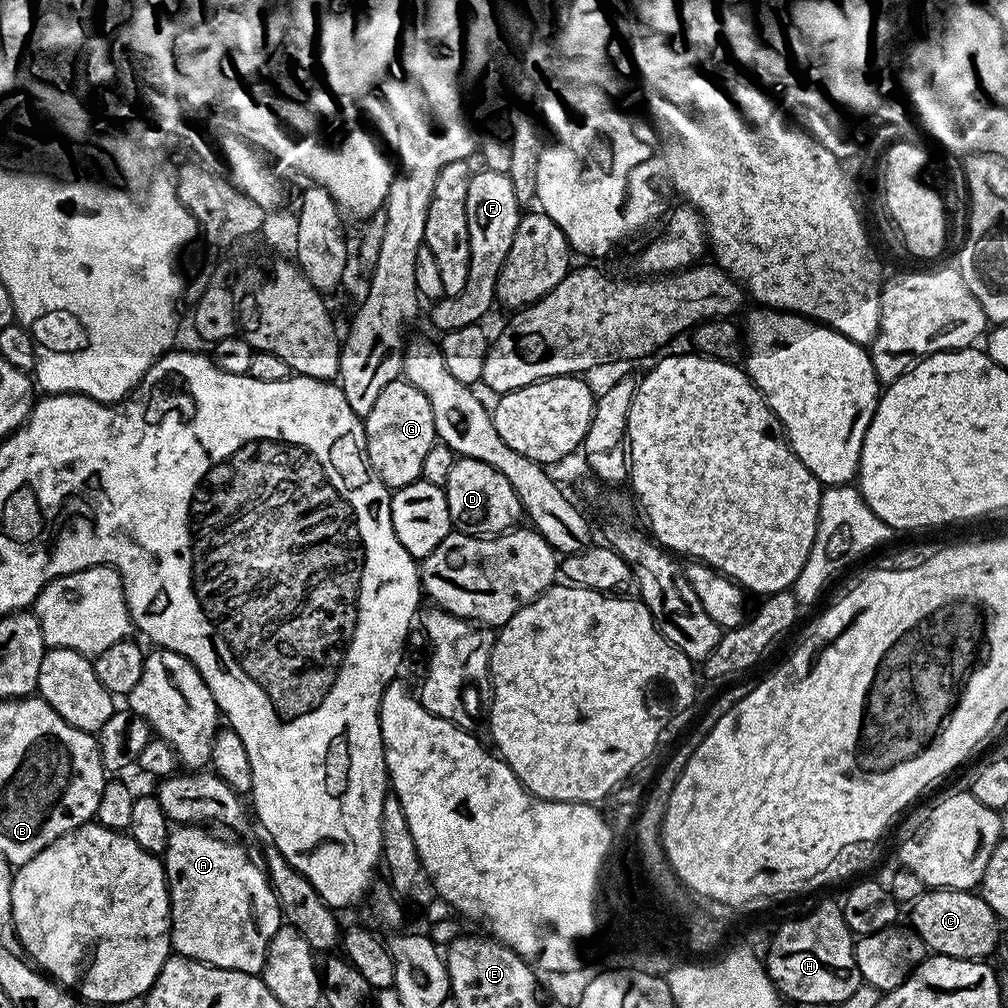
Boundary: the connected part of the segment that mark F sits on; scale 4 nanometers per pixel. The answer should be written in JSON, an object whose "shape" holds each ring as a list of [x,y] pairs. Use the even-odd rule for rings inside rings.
{"shape":[[[481,167],[473,171],[470,186],[466,190],[466,226],[470,246],[474,250],[474,267],[468,271],[466,286],[453,296],[444,296],[431,305],[432,324],[437,333],[462,330],[462,326],[480,324],[483,316],[496,304],[498,274],[510,254],[510,242],[514,242],[514,230],[522,215],[522,203],[514,192],[514,184],[506,172]]]}

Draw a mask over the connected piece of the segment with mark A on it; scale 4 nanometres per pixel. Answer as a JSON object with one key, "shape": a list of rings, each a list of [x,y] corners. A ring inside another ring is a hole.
{"shape":[[[185,824],[173,827],[168,833],[168,845],[162,859],[172,903],[172,948],[179,955],[215,968],[238,970],[251,976],[263,973],[270,938],[274,938],[282,923],[280,900],[272,889],[267,871],[248,857],[242,845],[219,840],[208,832],[211,831],[207,827]]]}

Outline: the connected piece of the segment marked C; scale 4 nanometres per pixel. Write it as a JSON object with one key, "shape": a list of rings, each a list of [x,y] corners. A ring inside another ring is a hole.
{"shape":[[[930,888],[910,905],[910,927],[922,938],[925,949],[937,956],[978,960],[988,955],[1000,944],[1002,921],[994,909],[972,890],[963,888]]]}

